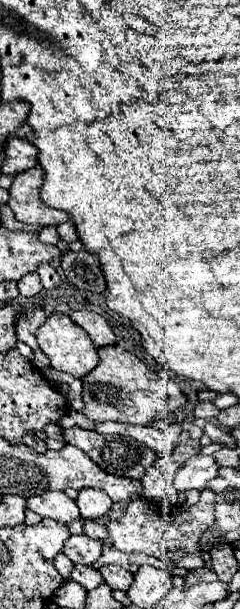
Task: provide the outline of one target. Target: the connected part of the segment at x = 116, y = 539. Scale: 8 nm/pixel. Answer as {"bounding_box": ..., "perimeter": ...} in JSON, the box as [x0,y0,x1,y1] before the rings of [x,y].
{"bounding_box":[106,489,215,570],"perimeter":[[[210,489],[200,491],[200,501],[190,509],[180,507],[162,507],[158,503],[146,503],[140,499],[132,499],[122,517],[106,523],[110,533],[110,543],[124,553],[142,551],[150,557],[158,557],[162,561],[172,561],[176,567],[194,570],[204,567],[200,555],[200,537],[215,522],[215,495]]]}

